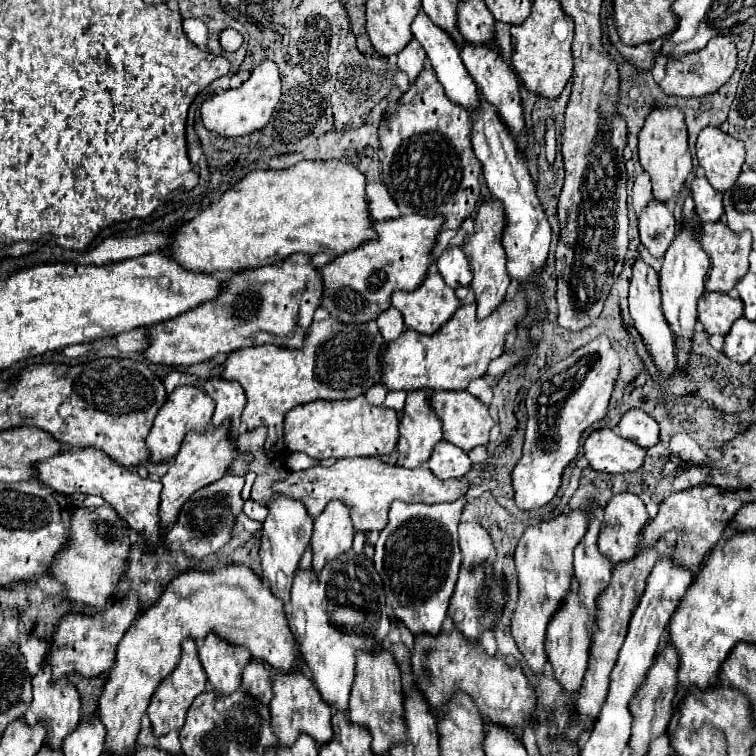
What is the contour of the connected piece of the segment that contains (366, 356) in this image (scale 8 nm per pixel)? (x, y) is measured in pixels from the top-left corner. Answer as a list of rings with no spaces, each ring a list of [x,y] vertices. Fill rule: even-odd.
[[[326,318],[320,322],[312,322],[312,326],[308,328],[304,346],[300,350],[294,348],[278,348],[272,344],[264,344],[264,346],[254,346],[254,348],[242,348],[232,352],[226,362],[224,362],[224,378],[232,378],[238,380],[246,392],[246,408],[242,412],[242,422],[248,424],[248,430],[256,428],[256,426],[266,426],[268,438],[266,438],[266,450],[280,454],[286,450],[284,446],[284,416],[288,410],[292,410],[298,404],[306,404],[306,402],[314,402],[314,400],[352,400],[360,394],[366,394],[374,384],[376,384],[376,374],[380,376],[382,372],[382,364],[378,366],[380,354],[384,350],[386,342],[382,338],[380,344],[380,332],[376,322],[364,322],[364,324],[342,324],[336,318]]]

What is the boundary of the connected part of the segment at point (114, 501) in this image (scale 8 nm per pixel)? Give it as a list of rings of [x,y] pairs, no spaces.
[[[72,448],[64,450],[36,466],[38,480],[60,494],[98,494],[102,496],[128,524],[132,530],[142,532],[150,546],[164,544],[164,532],[160,528],[158,498],[162,484],[150,478],[140,478],[134,470],[122,468],[106,452],[96,448]]]

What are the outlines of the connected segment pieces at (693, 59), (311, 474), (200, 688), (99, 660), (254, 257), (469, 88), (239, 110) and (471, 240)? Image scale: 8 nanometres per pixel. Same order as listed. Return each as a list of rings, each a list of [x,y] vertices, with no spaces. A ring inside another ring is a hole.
[[[716,36],[700,54],[688,54],[688,58],[670,58],[666,76],[660,82],[660,88],[668,96],[708,96],[714,94],[734,72],[736,68],[736,46],[728,36]]]
[[[342,458],[332,466],[312,466],[308,470],[290,472],[290,476],[282,482],[274,484],[276,494],[286,494],[288,498],[304,502],[308,514],[312,518],[320,516],[328,502],[340,500],[350,508],[352,526],[360,532],[380,532],[388,524],[388,510],[394,500],[404,502],[454,502],[462,498],[468,490],[468,482],[464,478],[436,478],[428,468],[418,466],[416,470],[406,470],[398,464],[386,464],[380,458]]]
[[[184,640],[182,642],[182,658],[178,662],[178,666],[172,670],[170,676],[166,676],[158,690],[154,692],[154,696],[150,698],[150,706],[148,706],[148,718],[152,722],[152,730],[154,736],[160,738],[164,734],[168,734],[170,730],[180,730],[184,726],[184,718],[186,718],[186,710],[190,708],[190,702],[202,694],[206,688],[206,672],[200,664],[198,658],[198,650],[194,640]]]
[[[132,592],[130,596],[126,596],[126,600],[114,602],[112,606],[106,608],[106,612],[96,614],[96,616],[66,614],[60,620],[58,632],[54,634],[52,652],[44,660],[44,664],[52,666],[52,680],[58,680],[72,672],[76,672],[84,678],[94,678],[94,676],[108,672],[114,666],[116,648],[118,648],[120,638],[126,634],[126,630],[130,628],[134,618],[140,616],[142,612],[144,612],[144,606],[140,602],[140,596],[136,592]]]
[[[302,160],[286,170],[254,170],[238,184],[222,194],[216,204],[210,204],[194,220],[184,222],[174,232],[172,258],[180,266],[198,272],[240,272],[248,268],[268,266],[286,260],[290,254],[326,252],[332,258],[356,250],[362,242],[376,240],[372,218],[366,200],[366,178],[348,162],[342,160]]]
[[[418,12],[416,18],[412,20],[412,34],[414,34],[414,38],[422,44],[422,48],[426,50],[426,56],[428,56],[428,60],[430,60],[430,64],[432,64],[436,76],[438,76],[438,82],[444,86],[446,96],[448,96],[452,102],[464,106],[464,108],[470,110],[470,112],[476,110],[478,98],[480,98],[480,96],[478,96],[478,88],[476,88],[472,76],[468,74],[468,70],[464,68],[464,64],[462,64],[462,60],[460,60],[456,42],[452,42],[452,38],[448,38],[448,34],[444,34],[444,30],[440,30],[440,26],[436,26],[424,12]]]
[[[264,60],[254,68],[250,78],[236,90],[226,90],[222,94],[216,94],[208,98],[202,108],[200,108],[200,118],[206,130],[224,136],[224,138],[238,138],[238,136],[248,136],[256,130],[262,130],[270,118],[272,112],[280,100],[280,76],[278,68],[272,60]]]
[[[496,198],[484,200],[474,218],[474,232],[462,244],[462,250],[468,258],[470,270],[474,274],[474,280],[470,286],[474,290],[476,302],[478,302],[478,318],[490,316],[496,310],[496,306],[500,306],[500,302],[504,300],[506,290],[510,286],[510,278],[508,278],[508,270],[506,270],[506,262],[504,262],[504,246],[502,246],[504,228],[506,228],[504,206]]]

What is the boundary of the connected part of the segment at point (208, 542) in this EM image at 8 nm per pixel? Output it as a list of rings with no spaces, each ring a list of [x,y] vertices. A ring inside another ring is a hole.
[[[226,474],[218,482],[208,484],[204,488],[200,488],[198,492],[194,492],[188,498],[188,502],[182,506],[176,524],[168,530],[166,544],[180,542],[184,552],[188,556],[198,558],[198,560],[212,554],[212,552],[216,552],[216,550],[220,550],[224,544],[228,544],[230,530],[234,526],[236,514],[242,512],[242,504],[244,504],[244,500],[240,498],[242,486],[244,486],[244,478]]]

